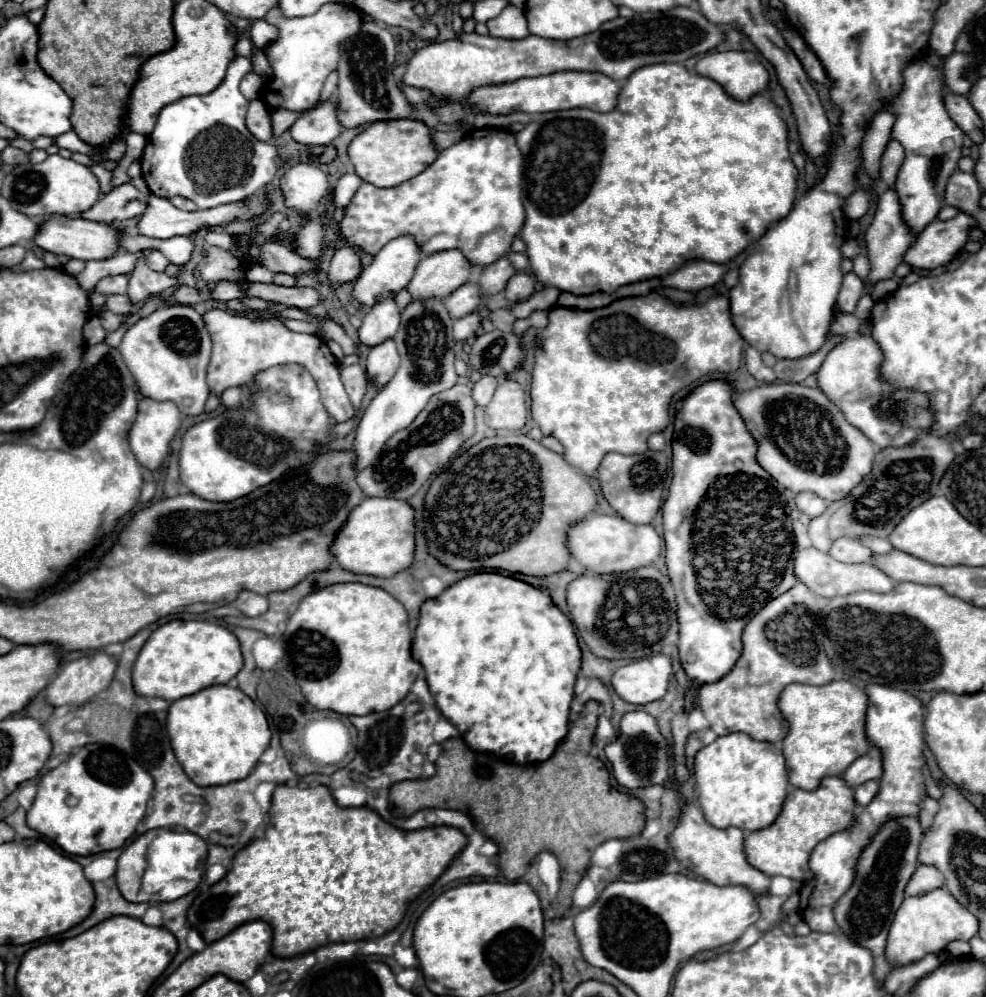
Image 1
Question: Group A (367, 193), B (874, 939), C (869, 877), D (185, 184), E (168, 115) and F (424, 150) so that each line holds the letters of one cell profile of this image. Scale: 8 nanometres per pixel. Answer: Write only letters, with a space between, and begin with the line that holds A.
A
B C
D E
F

